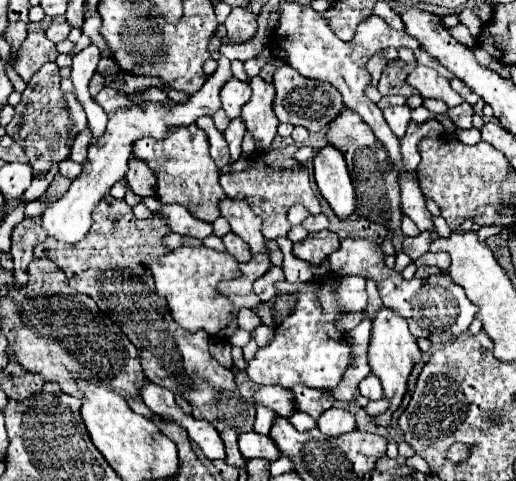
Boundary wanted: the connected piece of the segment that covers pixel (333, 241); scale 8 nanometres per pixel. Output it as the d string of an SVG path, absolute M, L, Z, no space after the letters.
M322 230L322 232L310 234L302 242L296 242L294 256L304 262L310 262L314 266L320 266L338 248L340 248L340 238L330 230Z

